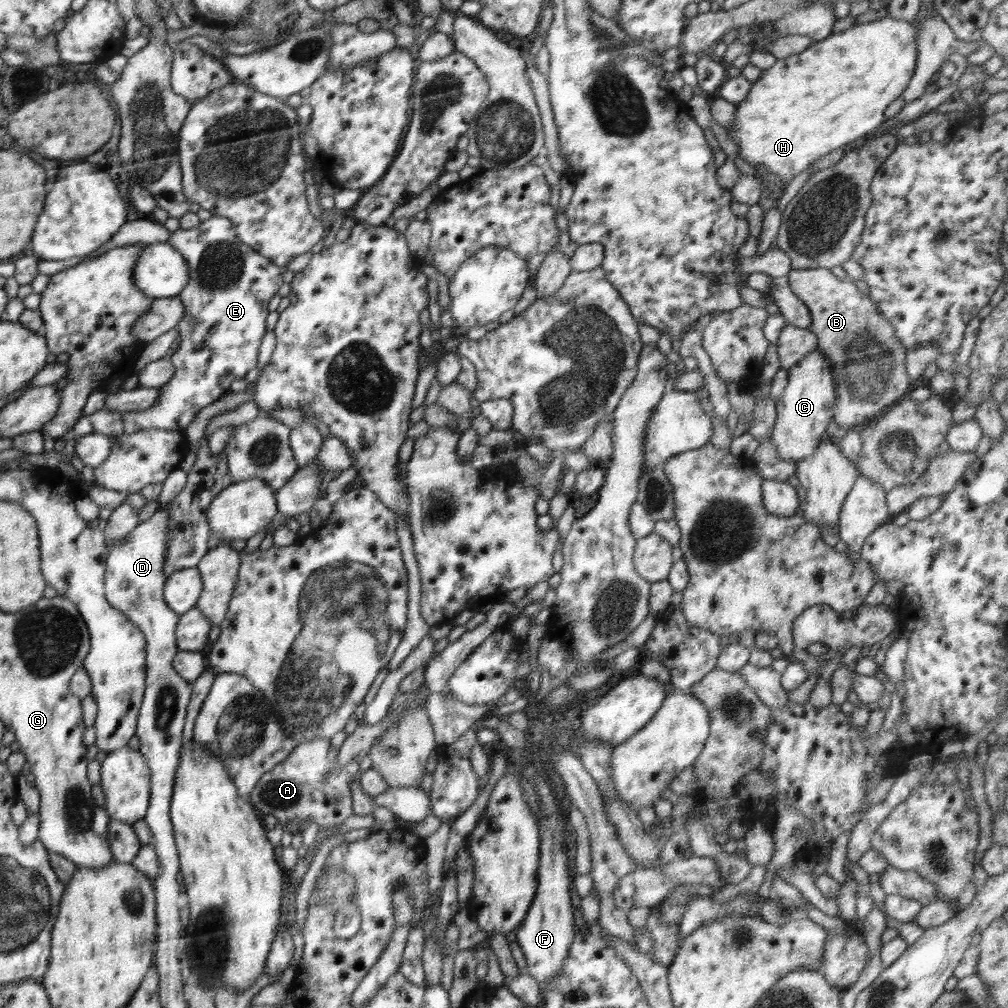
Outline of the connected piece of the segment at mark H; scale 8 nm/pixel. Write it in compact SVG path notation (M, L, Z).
M887 16L876 22L868 22L867 24L854 25L848 30L832 34L824 40L814 42L805 52L800 54L791 55L784 59L778 59L777 62L769 70L762 71L756 81L752 82L752 87L748 91L748 97L742 100L742 103L736 105L736 112L733 117L733 124L727 130L728 138L736 144L738 148L738 156L751 166L758 166L762 164L762 168L766 168L768 172L776 174L782 178L782 182L787 184L797 174L803 170L808 169L808 166L818 160L822 155L832 152L837 148L844 147L846 144L862 140L864 136L872 134L874 130L882 127L886 121L884 117L884 110L888 108L891 102L894 102L904 90L915 72L917 66L917 44L916 35L917 25L914 23L906 23L902 20L893 20Z

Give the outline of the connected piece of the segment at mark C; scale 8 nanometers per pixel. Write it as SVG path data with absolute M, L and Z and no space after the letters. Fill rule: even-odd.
M818 348L798 360L798 364L790 368L787 374L787 384L776 403L776 420L768 440L776 446L779 460L796 463L812 456L820 442L827 439L825 432L834 416L836 404L836 380L832 364L826 360L826 356L822 356Z

